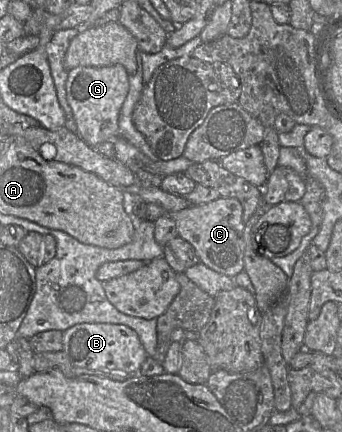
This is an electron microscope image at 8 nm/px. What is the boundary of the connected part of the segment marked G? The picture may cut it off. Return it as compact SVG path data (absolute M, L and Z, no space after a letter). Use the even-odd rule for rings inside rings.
M119 64L105 67L76 67L68 73L67 99L73 110L80 138L89 146L115 142L122 106L129 92L129 74Z

